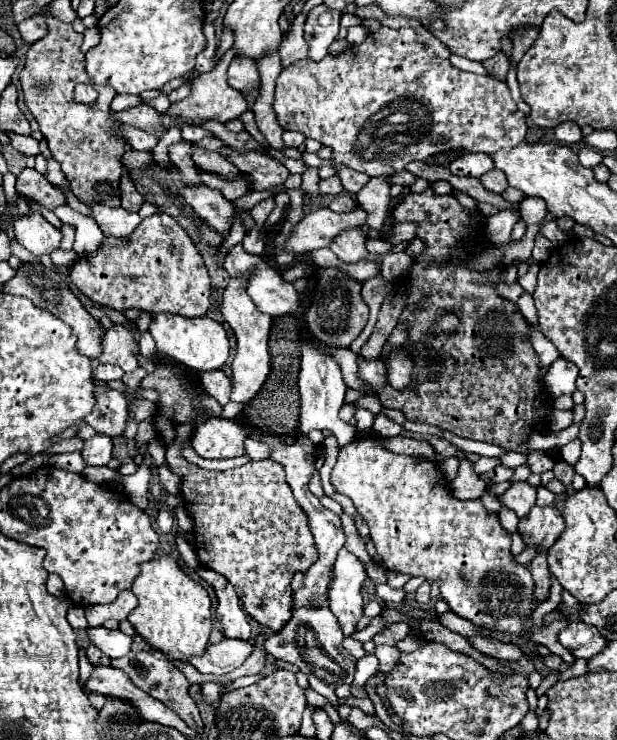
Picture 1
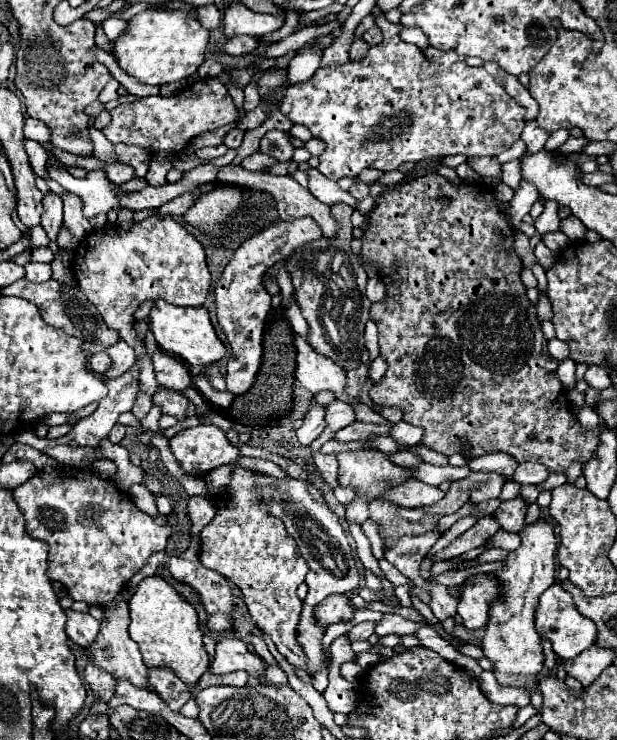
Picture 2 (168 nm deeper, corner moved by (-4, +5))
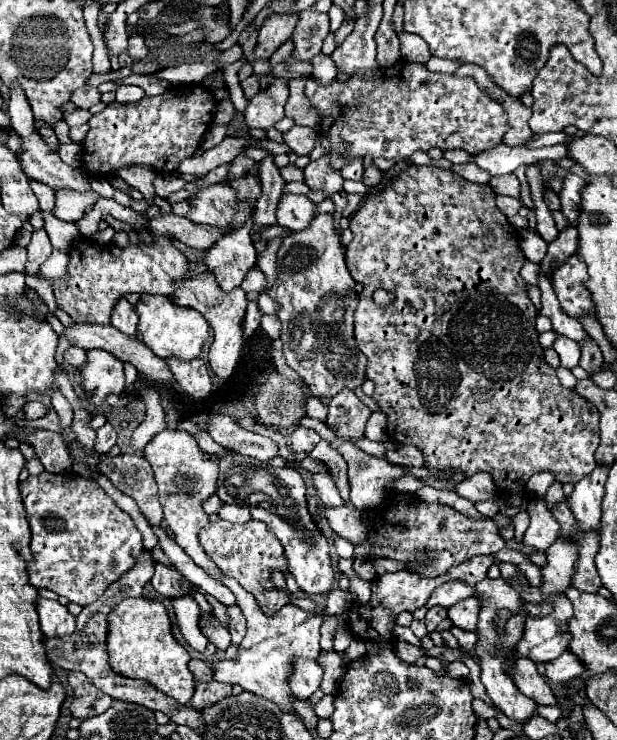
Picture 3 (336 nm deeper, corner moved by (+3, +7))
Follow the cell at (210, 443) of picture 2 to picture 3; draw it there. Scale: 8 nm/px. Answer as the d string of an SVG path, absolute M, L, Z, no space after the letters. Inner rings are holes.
M163 431L159 435L155 435L147 447L143 449L143 457L151 463L151 469L155 473L155 481L159 487L159 503L163 507L163 519L167 523L167 527L173 531L173 539L175 543L199 565L203 567L207 573L211 573L215 579L219 579L221 571L211 565L209 557L205 555L199 539L197 539L197 531L201 531L207 523L209 523L209 515L203 511L201 503L207 501L217 485L217 473L219 473L219 465L215 465L215 461L209 461L207 453L203 453L197 445L197 441L187 433L187 431Z

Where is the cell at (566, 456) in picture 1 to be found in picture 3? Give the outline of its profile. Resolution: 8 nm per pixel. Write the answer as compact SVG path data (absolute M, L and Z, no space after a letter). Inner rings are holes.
M553 483L549 489L547 489L547 493L545 493L545 497L543 497L543 501L547 503L547 506L553 506L561 501L565 501L567 497L565 497L565 493L563 493L563 489L561 489L561 483Z

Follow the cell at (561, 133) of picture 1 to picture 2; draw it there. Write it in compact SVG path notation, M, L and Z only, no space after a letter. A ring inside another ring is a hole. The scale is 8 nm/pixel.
M558 129L558 131L554 131L554 133L550 135L550 139L546 141L544 147L546 147L548 151L556 151L568 137L570 137L570 131L568 131L568 129Z

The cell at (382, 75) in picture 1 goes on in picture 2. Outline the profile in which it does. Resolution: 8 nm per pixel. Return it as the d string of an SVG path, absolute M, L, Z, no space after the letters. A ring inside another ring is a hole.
M378 13L376 15L376 25L382 29L382 43L378 45L372 45L368 55L362 59L362 61L348 61L344 65L328 65L328 67L320 67L312 79L304 81L304 83L290 83L288 89L284 91L284 97L282 97L282 103L280 103L280 111L292 121L292 123L298 123L298 125L304 125L310 129L310 133L316 137L316 139L322 139L326 143L326 151L320 155L320 165L318 165L318 171L322 175L326 175L328 179L332 181L338 181L340 177L356 177L362 169L368 169L368 167L374 167L374 169L380 169L380 171L392 171L392 169L398 169L402 163L408 163L408 161L422 161L422 159L428 159L428 157L446 157L446 155L456 155L456 153L462 153L466 157L478 157L478 155L490 155L490 157L496 157L500 155L502 151L506 151L508 147L512 147L512 143L516 143L524 131L524 111L518 103L514 103L514 99L510 99L510 95L506 95L506 91L494 81L494 77L490 73L484 71L484 67L468 67L465 62L465 58L459 56L455 51L444 51L429 46L422 51L420 47L412 45L412 43L404 43L400 39L400 29L402 25L400 23L390 23L386 21L384 13Z

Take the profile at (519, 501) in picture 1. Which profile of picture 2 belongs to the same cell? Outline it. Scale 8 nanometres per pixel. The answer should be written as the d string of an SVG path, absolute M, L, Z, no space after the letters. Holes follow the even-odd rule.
M514 497L510 501L500 503L500 507L496 509L496 519L502 529L518 533L524 527L526 509L528 509L528 503L522 497Z

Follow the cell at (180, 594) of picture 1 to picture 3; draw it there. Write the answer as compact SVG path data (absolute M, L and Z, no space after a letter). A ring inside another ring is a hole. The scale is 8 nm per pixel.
M143 597L123 599L107 615L107 625L109 625L107 629L109 665L117 675L145 679L161 693L173 697L177 703L189 705L195 691L195 679L187 667L191 657L173 639L169 615L161 601L149 601Z

